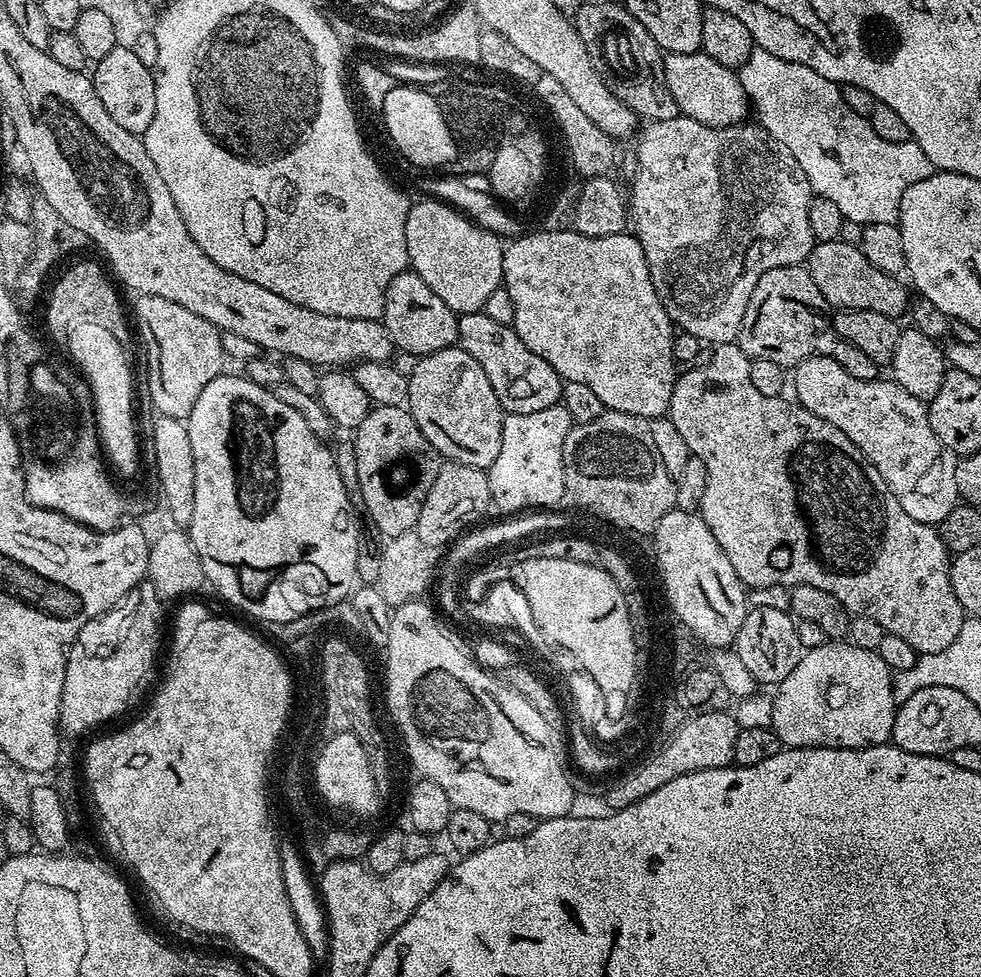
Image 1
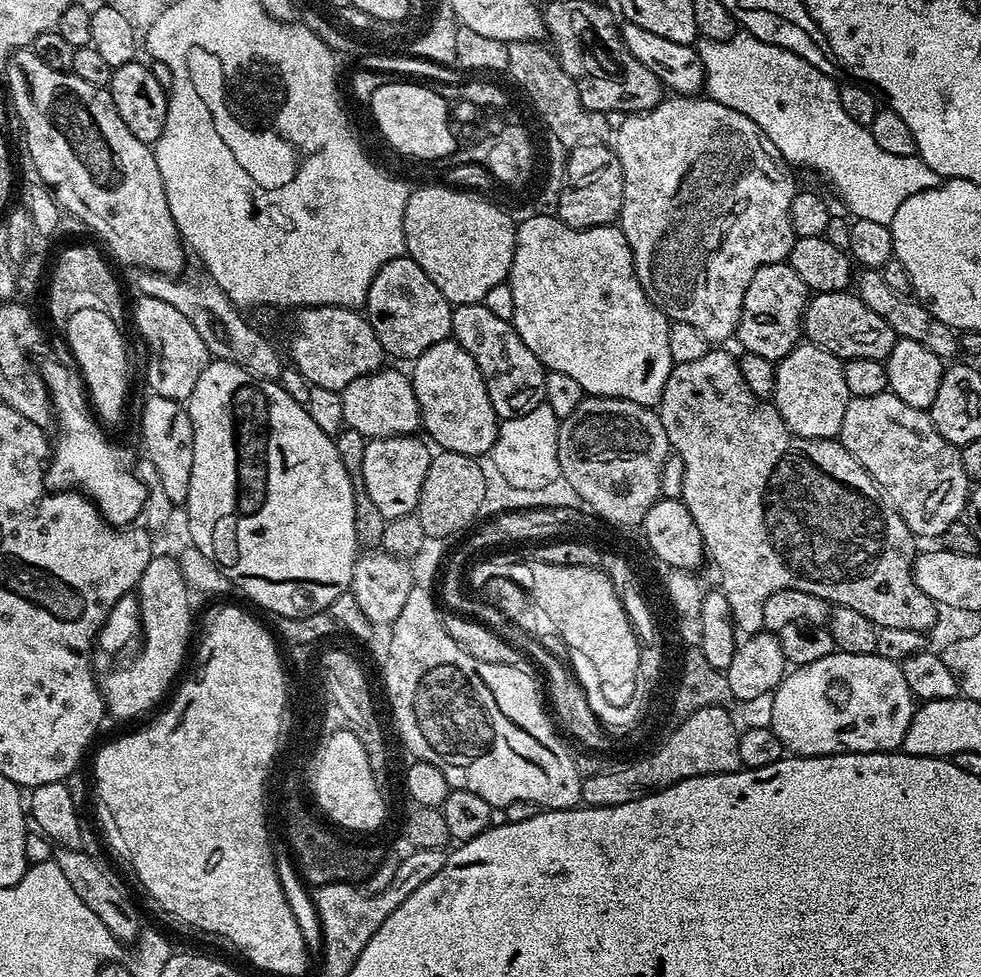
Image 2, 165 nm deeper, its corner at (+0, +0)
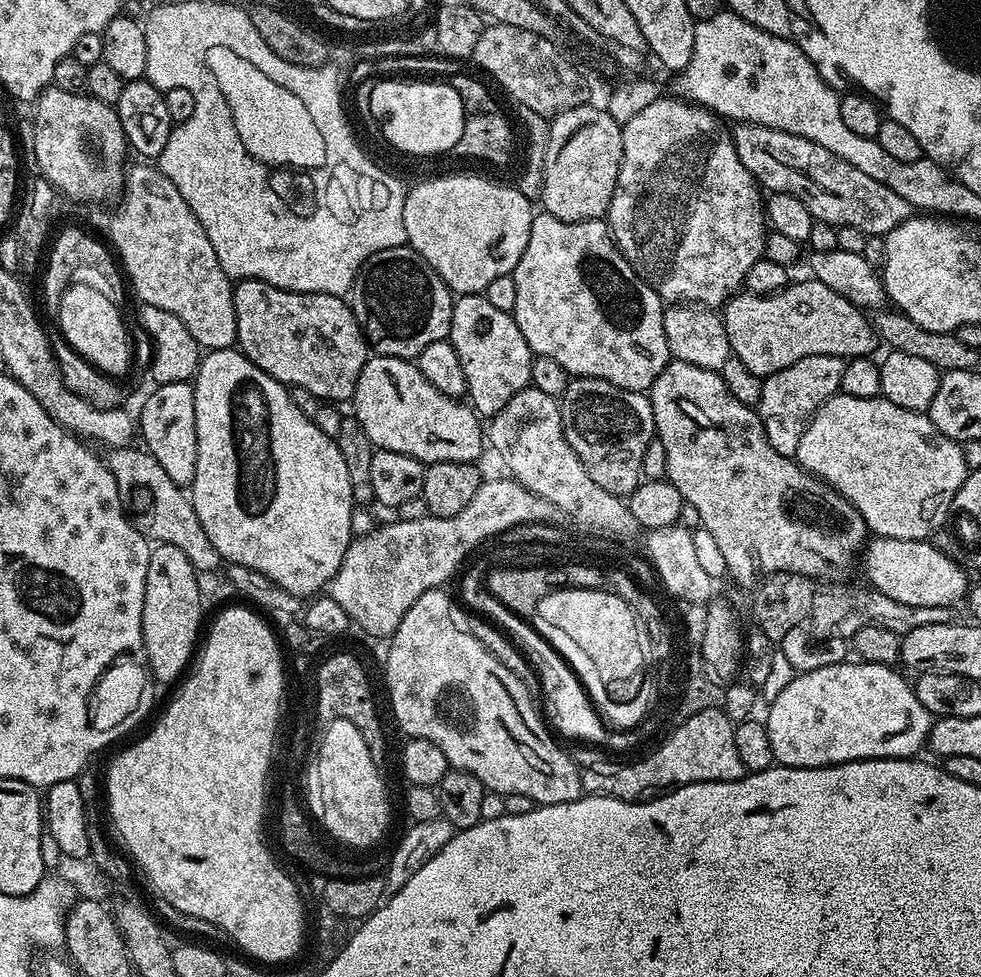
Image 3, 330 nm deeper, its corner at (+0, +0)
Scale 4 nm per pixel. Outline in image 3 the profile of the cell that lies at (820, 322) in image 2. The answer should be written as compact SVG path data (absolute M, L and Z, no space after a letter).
M811 278L789 283L787 288L770 296L737 294L723 305L722 315L732 354L750 374L761 378L794 366L798 358L810 358L814 354L871 357L872 351L878 348L876 329L865 309Z

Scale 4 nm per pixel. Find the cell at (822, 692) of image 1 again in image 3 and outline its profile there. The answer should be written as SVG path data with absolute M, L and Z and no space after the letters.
M845 662L842 664L835 664L834 666L822 666L818 670L814 670L813 672L801 672L799 674L793 675L791 679L788 681L789 684L786 683L781 687L780 692L777 694L777 697L767 705L768 709L768 720L766 719L766 727L768 729L768 733L770 734L770 746L774 750L774 761L777 765L783 766L785 768L824 768L828 764L845 764L846 762L850 762L851 760L886 760L889 758L912 758L917 755L916 752L921 747L922 749L927 745L928 742L928 734L932 730L932 725L934 723L934 718L930 715L930 713L926 710L926 706L922 706L922 702L918 702L918 698L916 697L916 689L913 687L911 683L908 684L903 680L902 677L899 676L895 671L897 670L895 667L886 665L886 664L868 664L865 662L855 662L856 664L852 664L853 662Z

